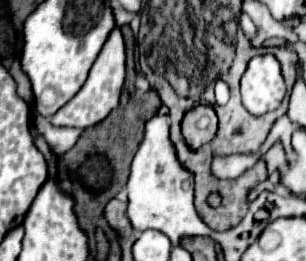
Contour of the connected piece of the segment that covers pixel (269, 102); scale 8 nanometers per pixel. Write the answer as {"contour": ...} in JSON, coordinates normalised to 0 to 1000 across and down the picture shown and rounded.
{"contour":[[[824,226],[791,295],[784,341],[791,395],[824,441],[895,425],[935,356],[908,226]]]}

